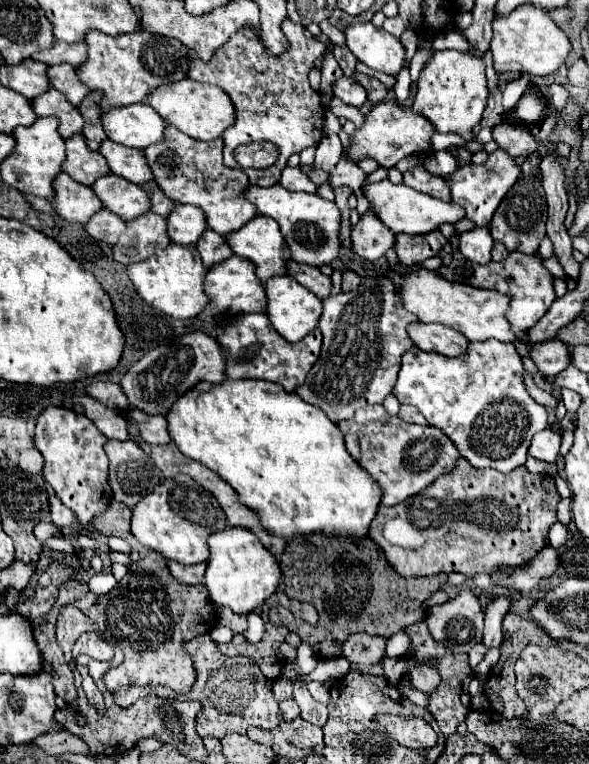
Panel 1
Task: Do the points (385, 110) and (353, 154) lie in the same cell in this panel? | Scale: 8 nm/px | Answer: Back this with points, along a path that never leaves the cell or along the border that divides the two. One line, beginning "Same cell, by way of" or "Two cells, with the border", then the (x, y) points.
Same cell, by way of (374, 139)

